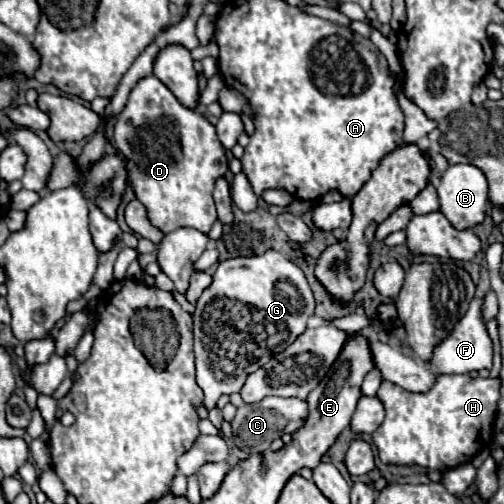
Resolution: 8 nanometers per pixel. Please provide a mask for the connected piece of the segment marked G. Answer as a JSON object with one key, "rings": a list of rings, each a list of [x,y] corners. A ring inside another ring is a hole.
{"rings":[[[266,251],[266,253],[262,253],[262,255],[238,257],[238,259],[228,259],[228,261],[232,261],[234,267],[232,267],[232,269],[220,269],[220,267],[216,269],[216,273],[212,275],[212,285],[210,285],[210,287],[202,293],[202,297],[198,299],[198,303],[196,303],[196,313],[194,313],[196,381],[198,381],[198,385],[200,385],[202,391],[204,391],[204,405],[206,405],[206,409],[212,409],[212,407],[216,405],[216,401],[218,401],[220,395],[224,395],[224,393],[230,395],[230,393],[240,391],[242,385],[244,385],[244,381],[246,381],[246,377],[248,377],[250,373],[258,371],[258,369],[260,369],[262,365],[266,365],[274,355],[278,355],[278,353],[282,353],[286,347],[290,347],[290,343],[294,343],[294,341],[306,331],[306,321],[308,321],[308,317],[314,313],[314,295],[312,295],[312,289],[310,289],[306,277],[304,277],[302,269],[296,267],[290,259],[286,259],[282,253],[278,253],[278,251]]]}

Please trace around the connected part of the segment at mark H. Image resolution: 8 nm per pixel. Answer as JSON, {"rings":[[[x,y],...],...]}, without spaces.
{"rings":[[[440,375],[430,391],[412,393],[384,381],[378,399],[386,409],[386,419],[372,433],[380,461],[386,465],[418,465],[432,471],[446,471],[470,461],[492,441],[500,387],[500,377]]]}

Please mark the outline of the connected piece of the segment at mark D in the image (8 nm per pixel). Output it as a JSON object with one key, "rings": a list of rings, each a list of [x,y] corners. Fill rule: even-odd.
{"rings":[[[146,75],[134,85],[126,107],[118,115],[114,125],[114,141],[118,153],[124,155],[128,163],[130,185],[136,191],[138,201],[148,209],[152,225],[164,233],[176,231],[180,227],[194,227],[202,233],[210,231],[212,223],[216,221],[216,207],[212,199],[214,181],[228,171],[228,161],[224,147],[216,137],[216,129],[206,117],[196,115],[192,109],[184,107],[156,75]]]}

